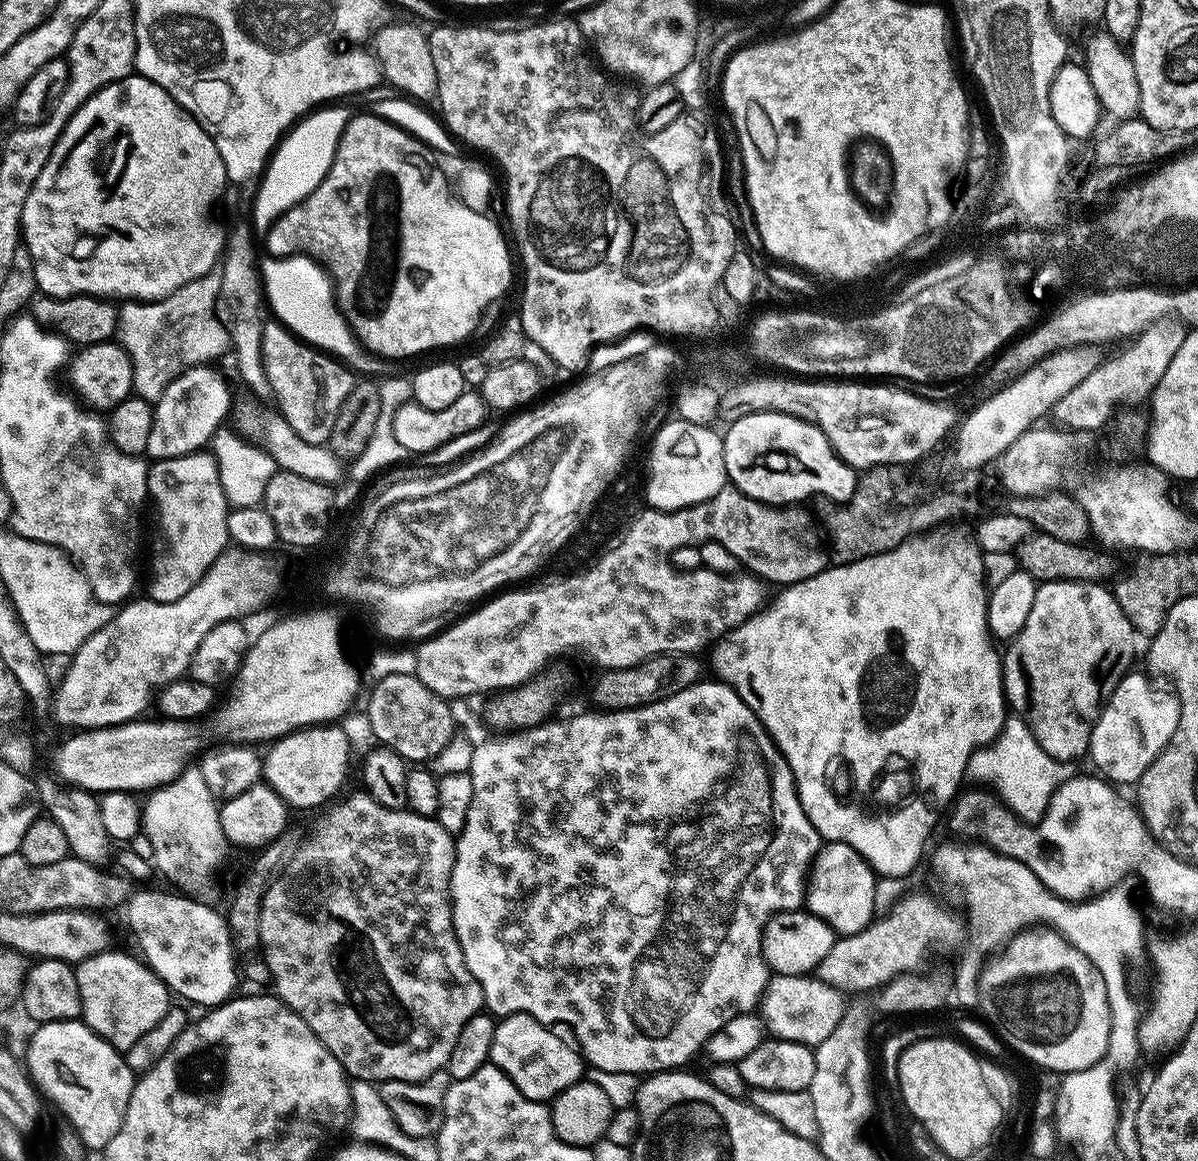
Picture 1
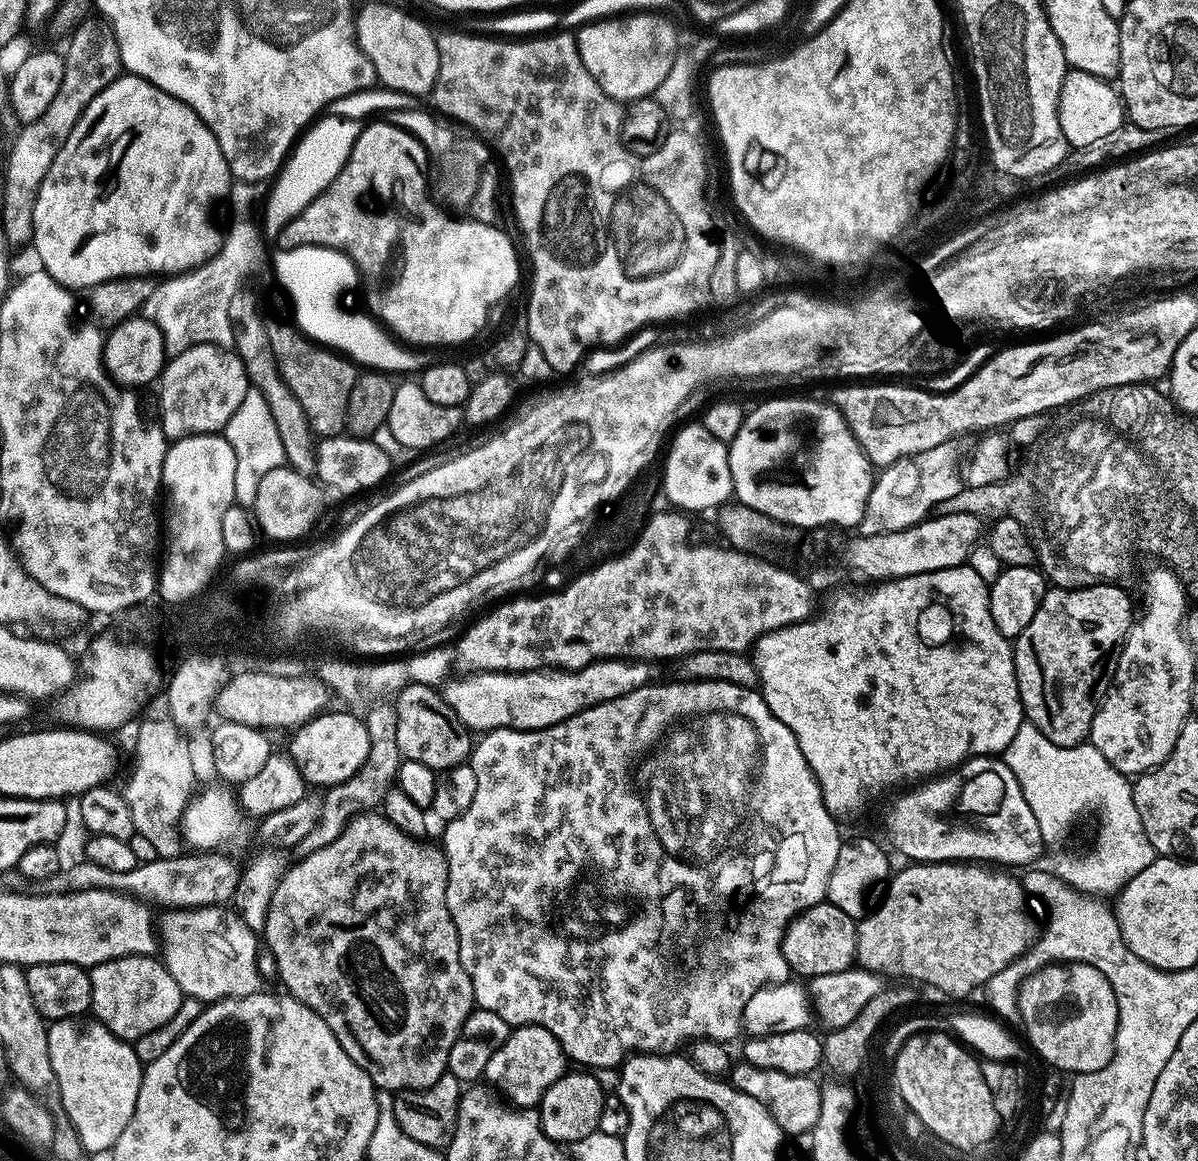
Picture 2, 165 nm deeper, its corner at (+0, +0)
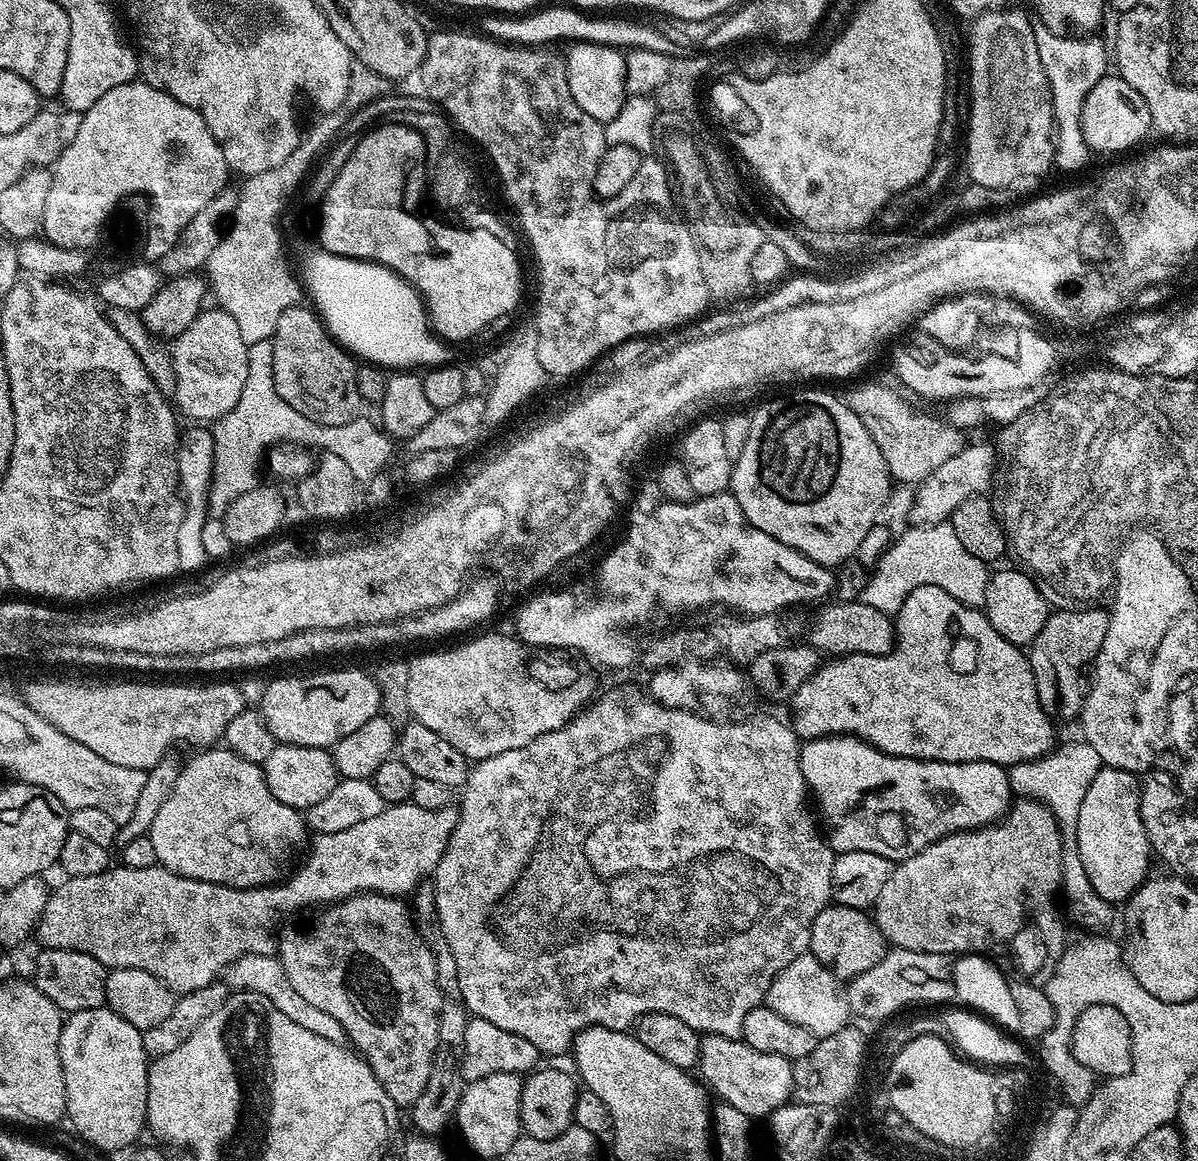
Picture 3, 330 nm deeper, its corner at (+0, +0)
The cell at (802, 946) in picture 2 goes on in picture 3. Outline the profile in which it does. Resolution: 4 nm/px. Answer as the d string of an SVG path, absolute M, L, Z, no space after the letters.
M835 902L814 918L814 926L810 930L810 946L808 952L818 958L840 978L851 978L858 974L866 974L870 966L878 966L884 957L886 941L876 925L875 919L867 911L859 908L847 908Z

